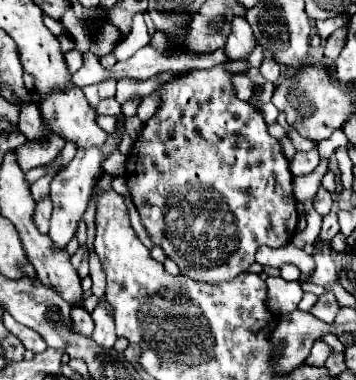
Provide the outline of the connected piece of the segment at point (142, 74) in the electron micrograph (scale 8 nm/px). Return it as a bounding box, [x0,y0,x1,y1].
[109,44,225,80]

